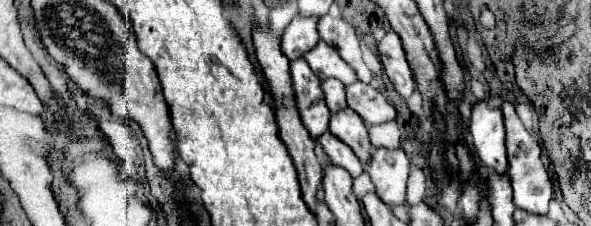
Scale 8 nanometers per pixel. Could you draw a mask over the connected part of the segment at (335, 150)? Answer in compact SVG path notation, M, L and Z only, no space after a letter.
M325 132L321 134L319 138L319 144L323 146L325 154L329 156L329 160L335 164L335 166L341 166L345 168L351 178L357 178L361 172L363 172L363 164L359 162L359 158L353 154L353 150L349 150L349 146L345 146L339 138L335 138L331 132Z

